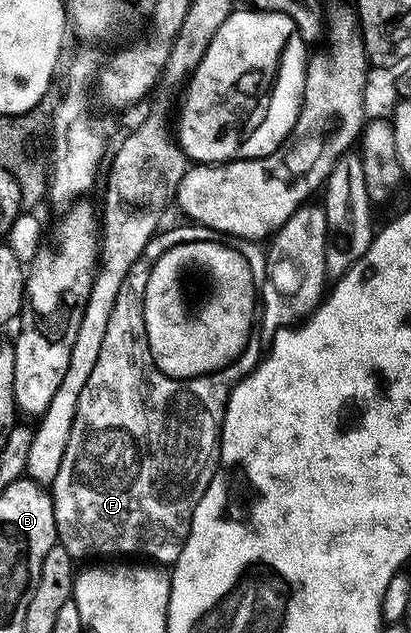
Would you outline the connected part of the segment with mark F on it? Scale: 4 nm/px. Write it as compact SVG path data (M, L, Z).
M198 225L171 227L168 231L163 229L156 233L127 271L113 311L109 313L109 325L105 329L105 341L101 341L97 365L93 365L93 373L89 373L85 389L81 389L73 429L69 429L69 443L65 445L65 457L61 457L61 469L57 469L57 477L49 487L51 500L55 502L58 546L64 547L76 561L87 559L90 555L115 554L119 557L146 557L159 565L173 565L177 561L189 537L197 501L205 497L205 489L209 489L209 481L213 481L219 467L219 430L223 428L223 414L231 391L261 358L258 342L252 341L245 357L235 367L187 385L167 381L169 377L163 377L151 367L149 355L145 359L139 287L147 277L149 263L175 241L201 235L205 233Z

